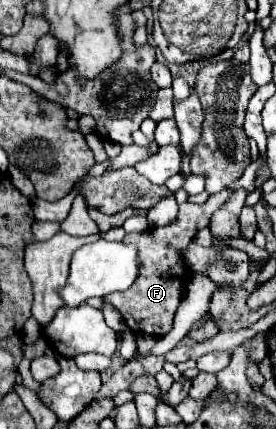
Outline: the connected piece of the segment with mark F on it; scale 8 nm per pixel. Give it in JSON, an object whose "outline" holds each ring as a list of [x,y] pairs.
{"outline":[[[222,190],[212,194],[206,204],[182,204],[178,218],[172,224],[124,236],[124,242],[132,242],[138,246],[138,254],[142,258],[142,274],[138,274],[138,280],[134,282],[134,286],[130,286],[130,290],[120,294],[108,294],[104,302],[110,302],[118,308],[132,332],[144,332],[150,336],[156,334],[156,338],[162,338],[172,330],[178,302],[188,286],[188,266],[184,264],[182,252],[194,240],[196,232],[210,224],[210,216],[214,214],[214,210],[218,210],[218,206],[222,206],[228,196],[230,190]]]}

